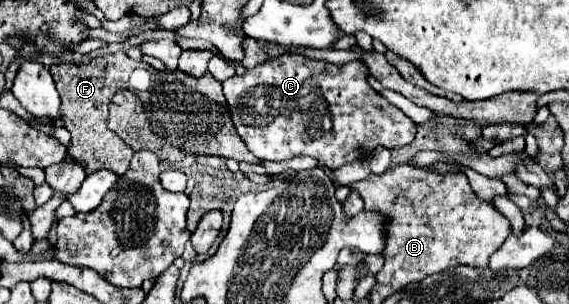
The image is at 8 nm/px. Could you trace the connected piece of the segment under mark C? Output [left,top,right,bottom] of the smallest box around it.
[222,53,416,169]

